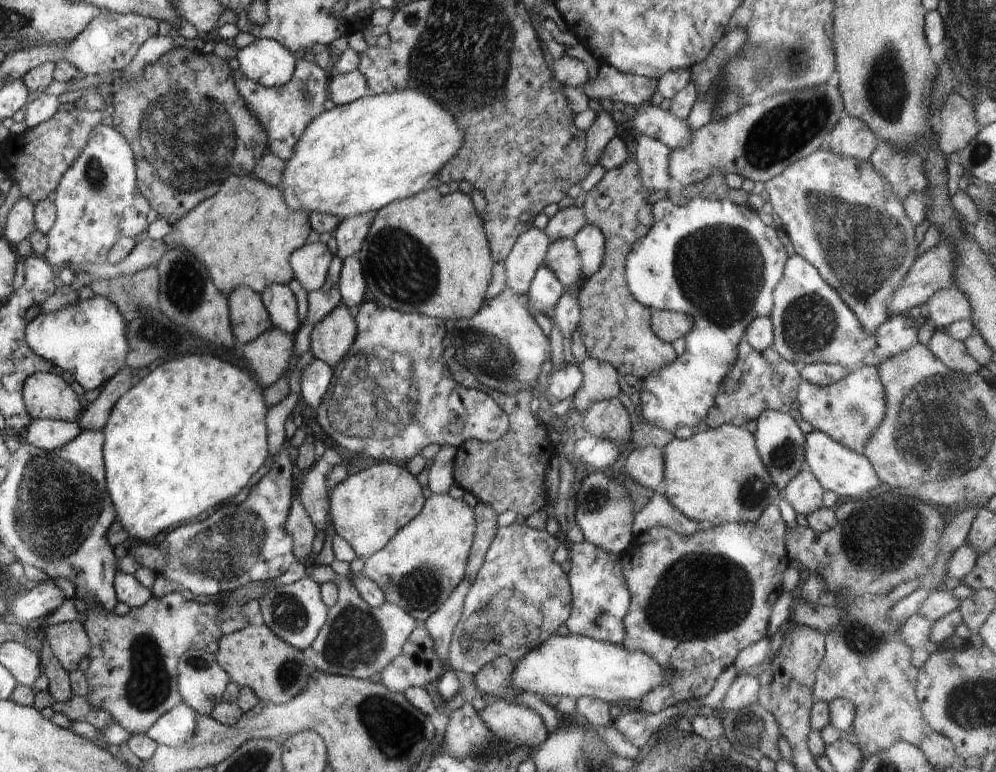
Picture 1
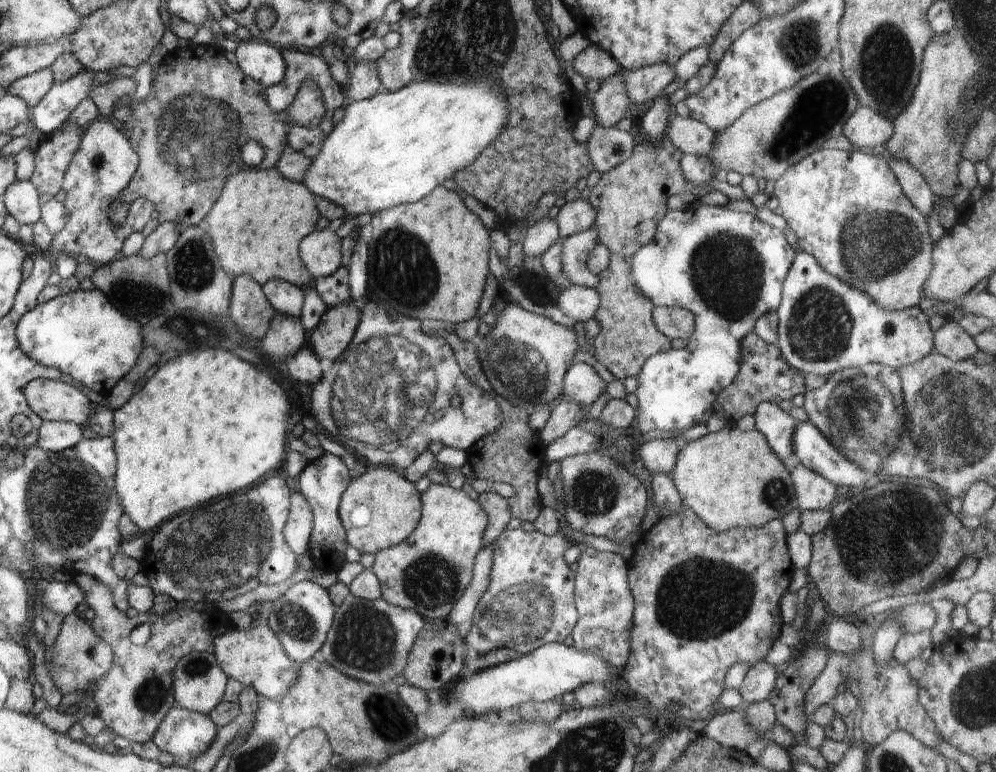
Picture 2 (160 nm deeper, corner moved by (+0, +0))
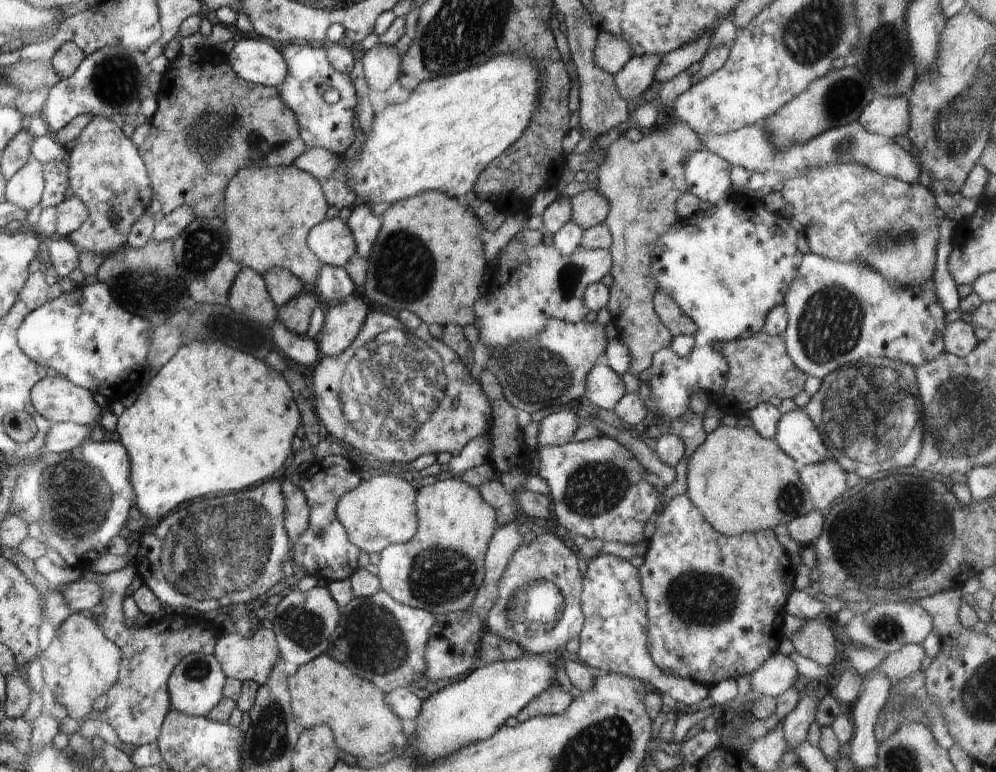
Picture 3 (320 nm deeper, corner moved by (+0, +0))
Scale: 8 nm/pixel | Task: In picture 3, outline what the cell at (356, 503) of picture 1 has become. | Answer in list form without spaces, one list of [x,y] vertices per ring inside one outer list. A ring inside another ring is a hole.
[[[378,474],[362,480],[356,489],[345,493],[337,504],[337,517],[346,527],[351,543],[367,553],[380,553],[386,546],[408,542],[417,531],[418,517],[415,496],[417,491],[407,479]]]

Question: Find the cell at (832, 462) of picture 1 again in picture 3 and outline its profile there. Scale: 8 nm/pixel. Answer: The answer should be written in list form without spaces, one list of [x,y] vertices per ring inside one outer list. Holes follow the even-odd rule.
[[[800,407],[782,414],[774,440],[782,452],[800,464],[814,464],[828,458],[827,444]]]

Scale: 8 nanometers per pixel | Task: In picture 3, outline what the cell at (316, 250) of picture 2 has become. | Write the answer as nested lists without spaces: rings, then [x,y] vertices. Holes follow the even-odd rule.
[[[335,217],[325,219],[309,233],[308,245],[323,264],[343,267],[357,252],[353,231],[347,222]]]

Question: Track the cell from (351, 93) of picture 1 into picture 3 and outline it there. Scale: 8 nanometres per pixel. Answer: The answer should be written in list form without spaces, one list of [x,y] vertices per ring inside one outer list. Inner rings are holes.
[[[376,43],[369,51],[365,51],[362,64],[370,91],[385,92],[399,80],[403,58],[396,47]]]

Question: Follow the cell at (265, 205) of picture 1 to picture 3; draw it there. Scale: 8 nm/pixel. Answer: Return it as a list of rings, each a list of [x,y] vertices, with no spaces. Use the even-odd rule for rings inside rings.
[[[293,164],[266,168],[254,168],[238,172],[238,178],[230,182],[230,194],[226,194],[226,222],[230,222],[229,234],[234,234],[234,254],[244,266],[250,266],[264,276],[265,271],[284,267],[303,282],[305,288],[315,288],[323,262],[308,245],[308,236],[326,219],[329,204],[321,182],[314,175],[300,170]]]

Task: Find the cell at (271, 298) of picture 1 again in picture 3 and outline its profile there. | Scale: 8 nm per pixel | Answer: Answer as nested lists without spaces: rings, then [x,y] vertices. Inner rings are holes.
[[[284,267],[268,269],[264,274],[265,285],[278,308],[301,294],[305,286],[301,279]]]

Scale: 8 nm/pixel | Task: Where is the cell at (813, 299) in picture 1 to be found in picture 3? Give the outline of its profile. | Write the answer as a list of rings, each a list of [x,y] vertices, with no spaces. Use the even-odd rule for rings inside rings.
[[[807,253],[802,257],[797,277],[792,281],[784,302],[788,320],[783,332],[785,347],[792,362],[807,376],[823,380],[833,370],[870,357],[888,357],[913,367],[933,361],[945,352],[946,312],[938,300],[933,279],[919,285],[897,285],[876,269],[858,261],[838,262]]]

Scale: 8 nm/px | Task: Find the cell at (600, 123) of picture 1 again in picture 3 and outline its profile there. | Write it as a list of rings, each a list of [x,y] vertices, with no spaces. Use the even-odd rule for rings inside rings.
[[[662,53],[633,56],[622,67],[622,70],[614,75],[615,85],[626,102],[629,102],[629,99],[643,96],[655,80],[657,66],[663,58]]]

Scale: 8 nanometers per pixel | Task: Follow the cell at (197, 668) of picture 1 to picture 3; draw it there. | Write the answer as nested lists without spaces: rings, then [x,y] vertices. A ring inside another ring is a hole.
[[[190,653],[177,664],[169,678],[169,697],[172,708],[190,716],[208,716],[222,698],[224,680],[228,679],[224,676],[224,671],[214,654]]]

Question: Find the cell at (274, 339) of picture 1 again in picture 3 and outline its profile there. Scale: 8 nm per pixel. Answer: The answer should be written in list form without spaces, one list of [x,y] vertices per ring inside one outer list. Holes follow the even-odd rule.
[[[302,290],[301,294],[297,294],[297,297],[279,308],[281,323],[293,333],[308,334],[314,304],[316,304],[316,298]]]

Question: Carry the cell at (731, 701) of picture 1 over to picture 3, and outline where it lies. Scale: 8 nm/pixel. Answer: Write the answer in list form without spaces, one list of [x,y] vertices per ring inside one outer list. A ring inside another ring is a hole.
[[[776,651],[751,676],[754,691],[776,698],[793,686],[798,677],[798,668],[790,657]]]

